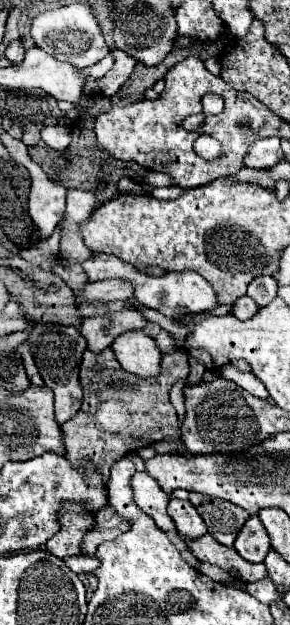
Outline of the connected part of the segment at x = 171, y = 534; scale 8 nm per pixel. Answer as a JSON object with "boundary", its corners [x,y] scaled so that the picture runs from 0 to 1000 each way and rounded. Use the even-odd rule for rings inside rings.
{"boundary":[[[469,755],[455,762],[455,784],[462,784],[462,800],[469,806],[531,829],[538,842],[572,851],[572,858],[586,861],[586,867],[614,877],[628,896],[641,896],[662,909],[683,909],[690,896],[662,886],[662,880],[641,874],[634,864],[621,864],[614,848],[600,842],[600,832],[579,826],[572,813],[586,803],[586,790],[572,790],[545,771],[510,758],[510,755]]]}

